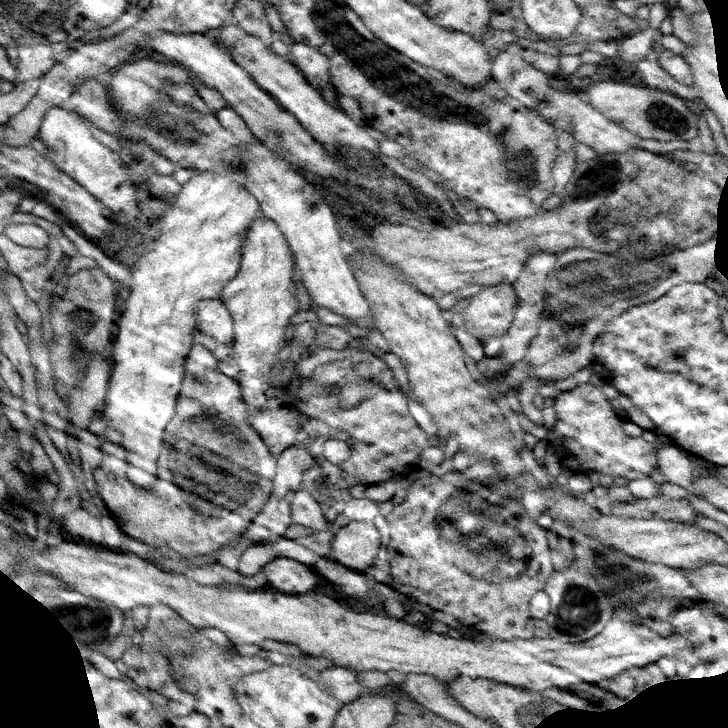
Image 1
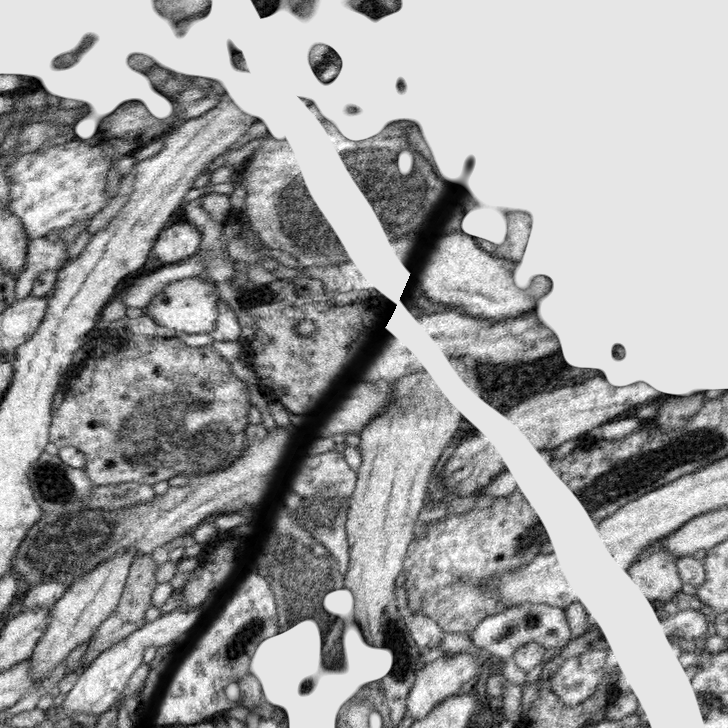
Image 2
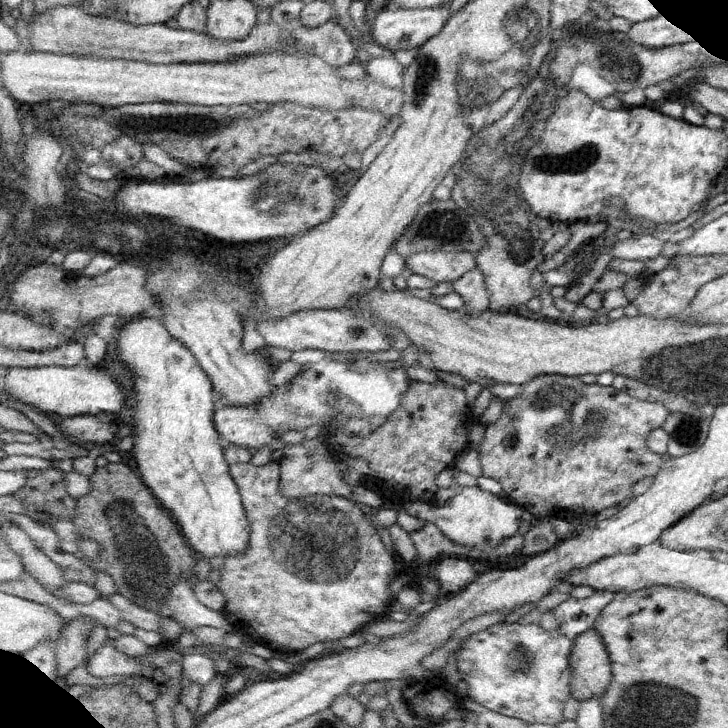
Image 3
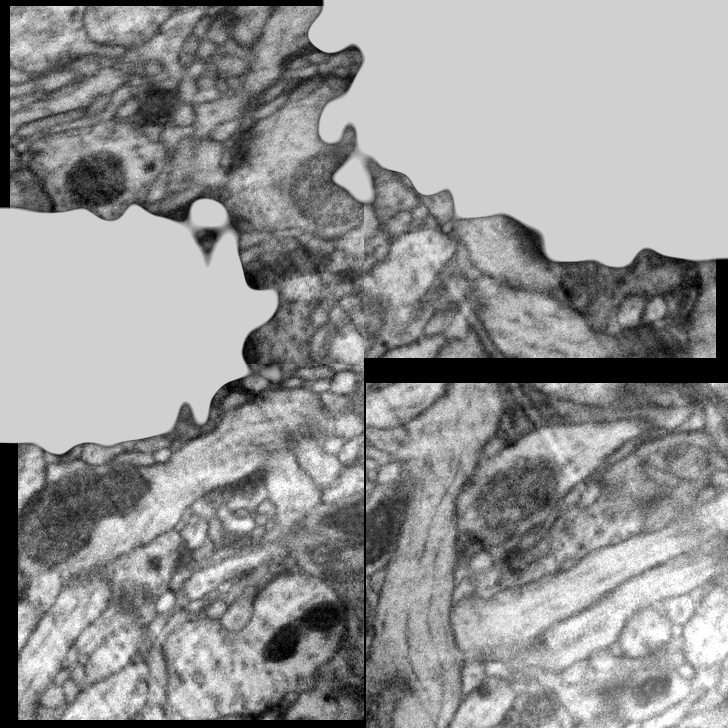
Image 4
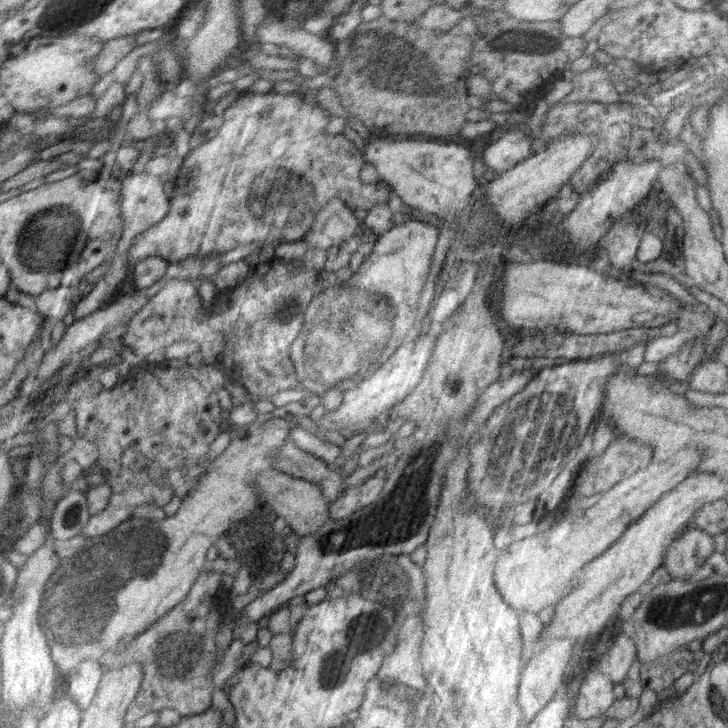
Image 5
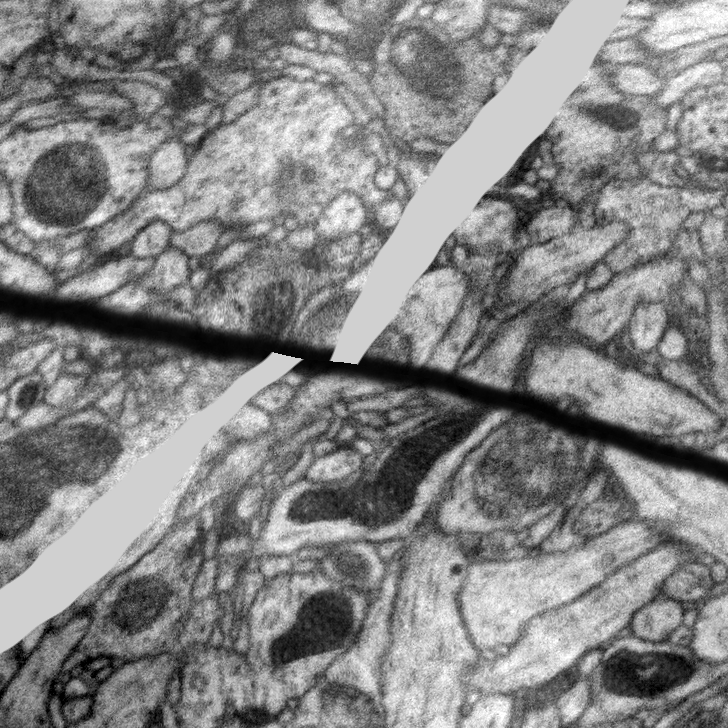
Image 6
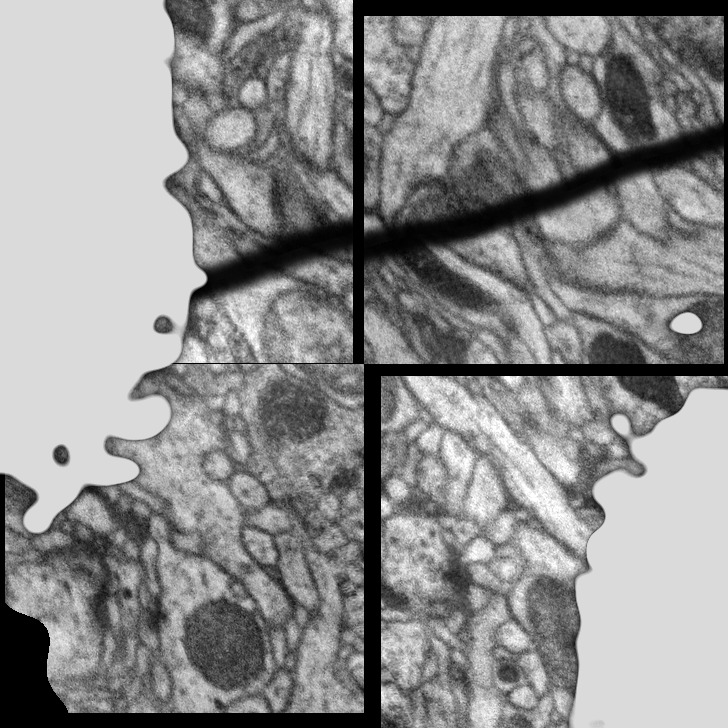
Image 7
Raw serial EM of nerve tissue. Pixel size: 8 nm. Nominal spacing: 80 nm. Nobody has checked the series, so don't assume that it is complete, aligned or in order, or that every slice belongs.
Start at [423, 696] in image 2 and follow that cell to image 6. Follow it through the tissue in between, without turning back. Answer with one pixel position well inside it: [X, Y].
[488, 720]

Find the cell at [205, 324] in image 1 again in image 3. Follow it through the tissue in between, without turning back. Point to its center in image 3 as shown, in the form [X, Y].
[335, 393]

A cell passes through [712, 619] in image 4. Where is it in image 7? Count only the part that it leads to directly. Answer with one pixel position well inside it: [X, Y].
[576, 22]

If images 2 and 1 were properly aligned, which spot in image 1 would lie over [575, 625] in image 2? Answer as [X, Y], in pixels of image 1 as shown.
[504, 37]

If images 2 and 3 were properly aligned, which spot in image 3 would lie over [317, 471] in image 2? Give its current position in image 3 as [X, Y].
[432, 261]

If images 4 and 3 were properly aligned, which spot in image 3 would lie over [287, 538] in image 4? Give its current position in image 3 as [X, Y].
[533, 248]

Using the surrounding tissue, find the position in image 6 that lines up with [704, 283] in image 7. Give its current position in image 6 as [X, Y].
[394, 727]

